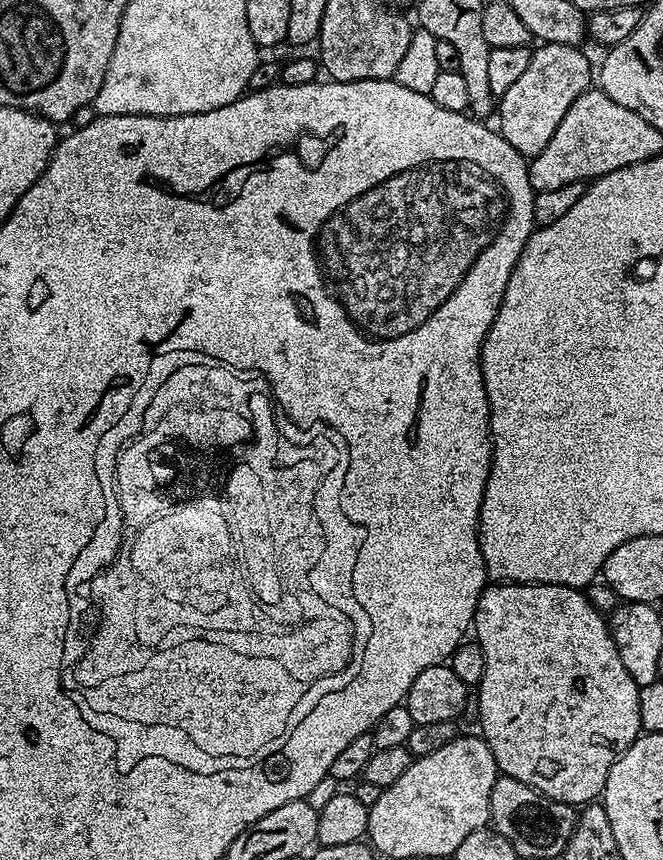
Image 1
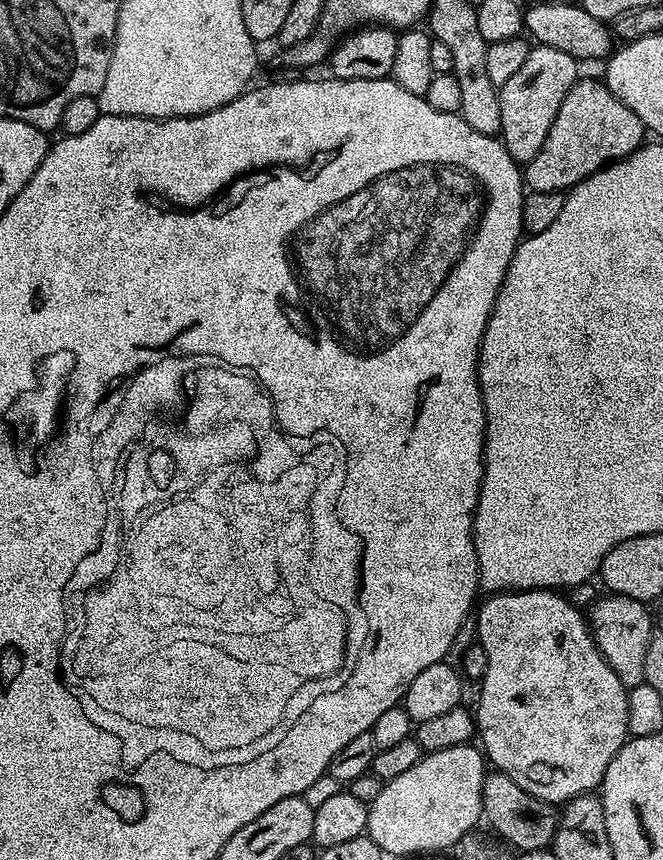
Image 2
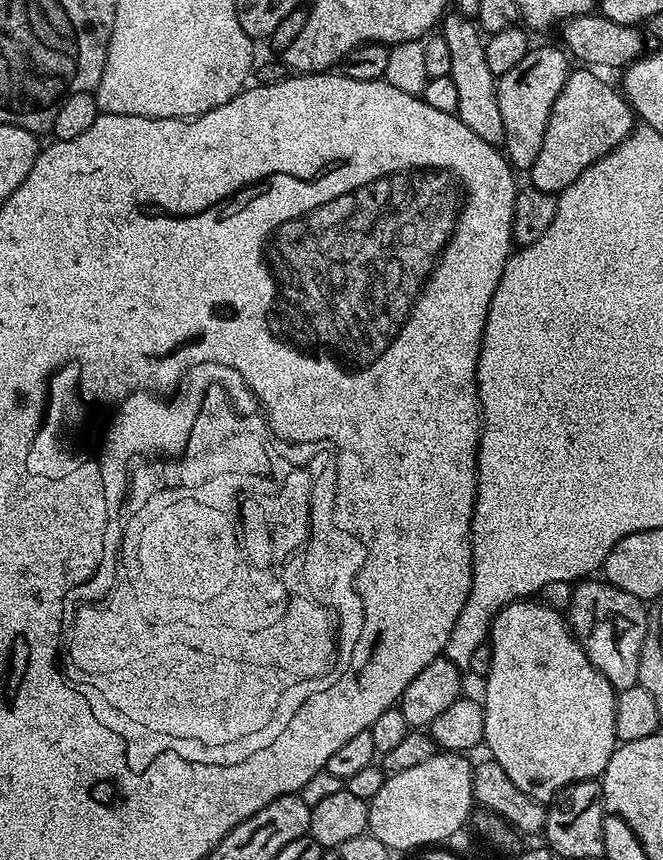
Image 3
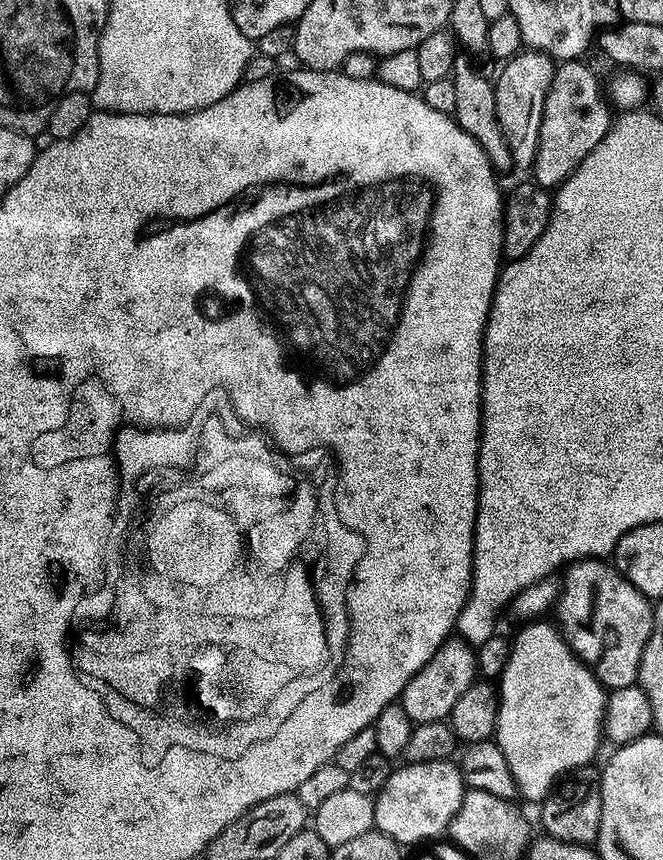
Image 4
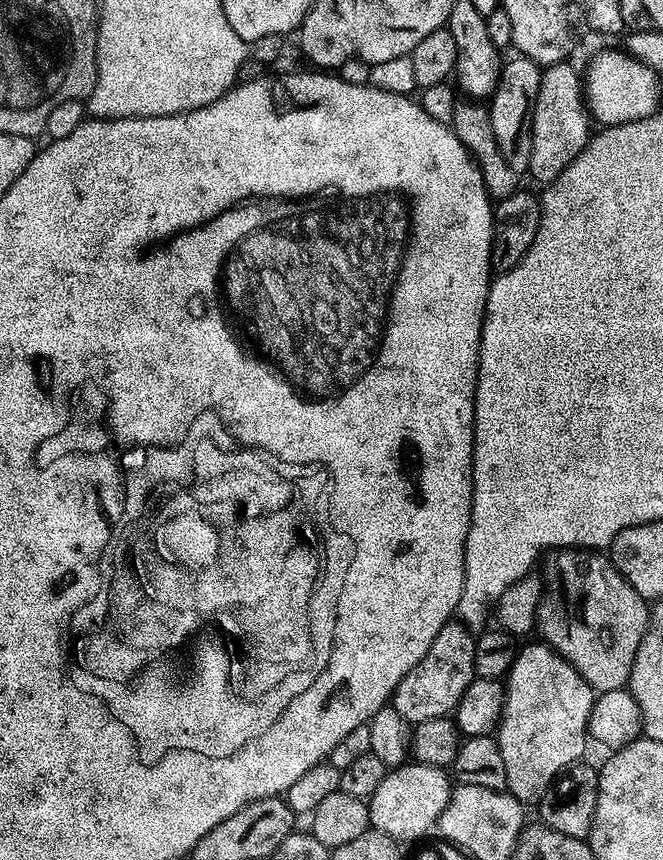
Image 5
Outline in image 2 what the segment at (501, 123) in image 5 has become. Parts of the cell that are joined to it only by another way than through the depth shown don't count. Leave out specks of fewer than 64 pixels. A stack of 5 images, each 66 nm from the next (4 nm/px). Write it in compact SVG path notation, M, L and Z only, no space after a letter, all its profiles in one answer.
M536 44L530 54L526 54L522 67L506 83L499 85L502 106L499 139L504 141L510 158L514 158L517 164L529 164L534 154L542 150L542 142L546 142L546 134L550 134L550 125L558 114L558 106L562 106L562 98L566 98L576 84L576 68L578 61L570 54L545 44Z

